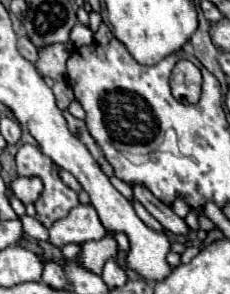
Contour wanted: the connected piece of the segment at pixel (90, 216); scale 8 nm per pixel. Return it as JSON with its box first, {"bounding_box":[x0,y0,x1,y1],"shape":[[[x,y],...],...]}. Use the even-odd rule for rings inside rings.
{"bounding_box":[48,205,106,249],"shape":[[[78,205],[74,209],[70,209],[66,219],[56,221],[56,225],[52,225],[50,229],[50,237],[48,243],[62,249],[68,243],[86,243],[92,239],[102,239],[106,235],[104,225],[98,219],[98,213],[92,205]]]}

